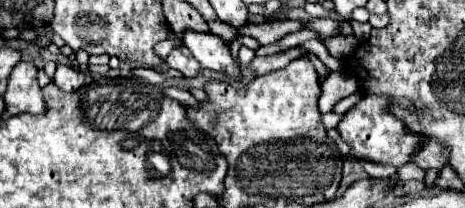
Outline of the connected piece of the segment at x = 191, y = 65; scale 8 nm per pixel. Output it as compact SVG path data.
M169 27L169 41L179 41L179 45L173 47L171 55L167 57L167 65L181 71L185 77L195 77L201 71L201 65L193 59L191 51L185 47L183 39Z

